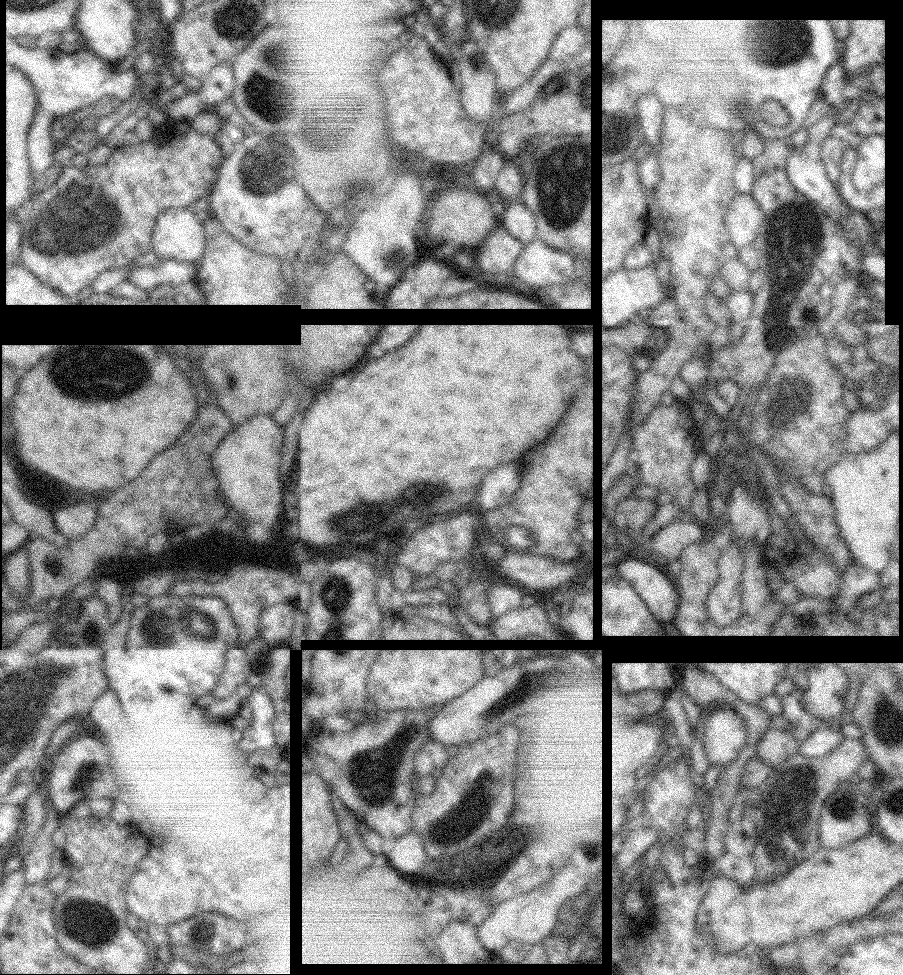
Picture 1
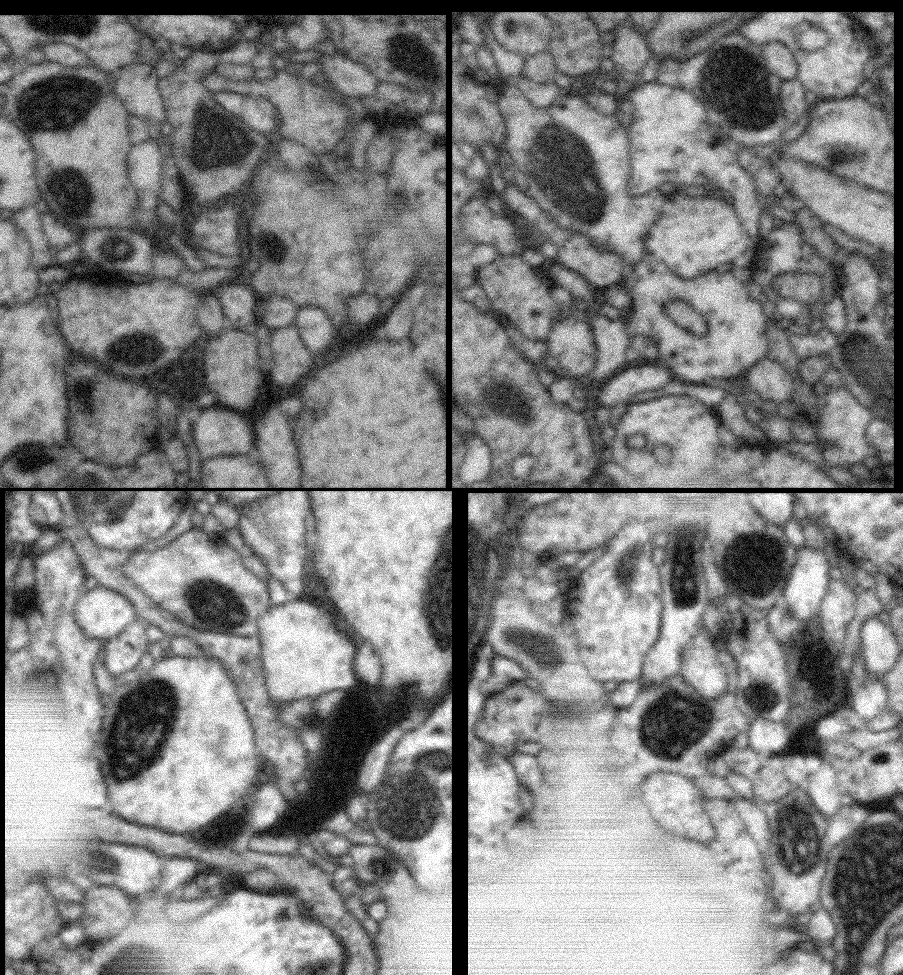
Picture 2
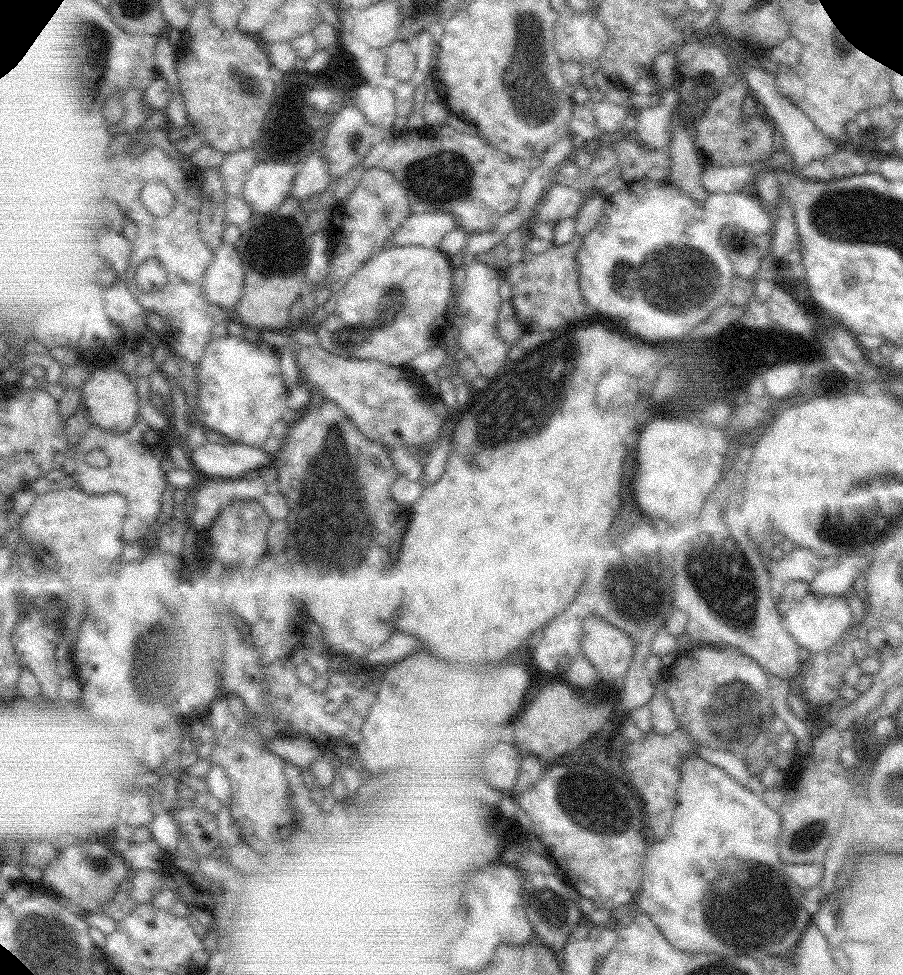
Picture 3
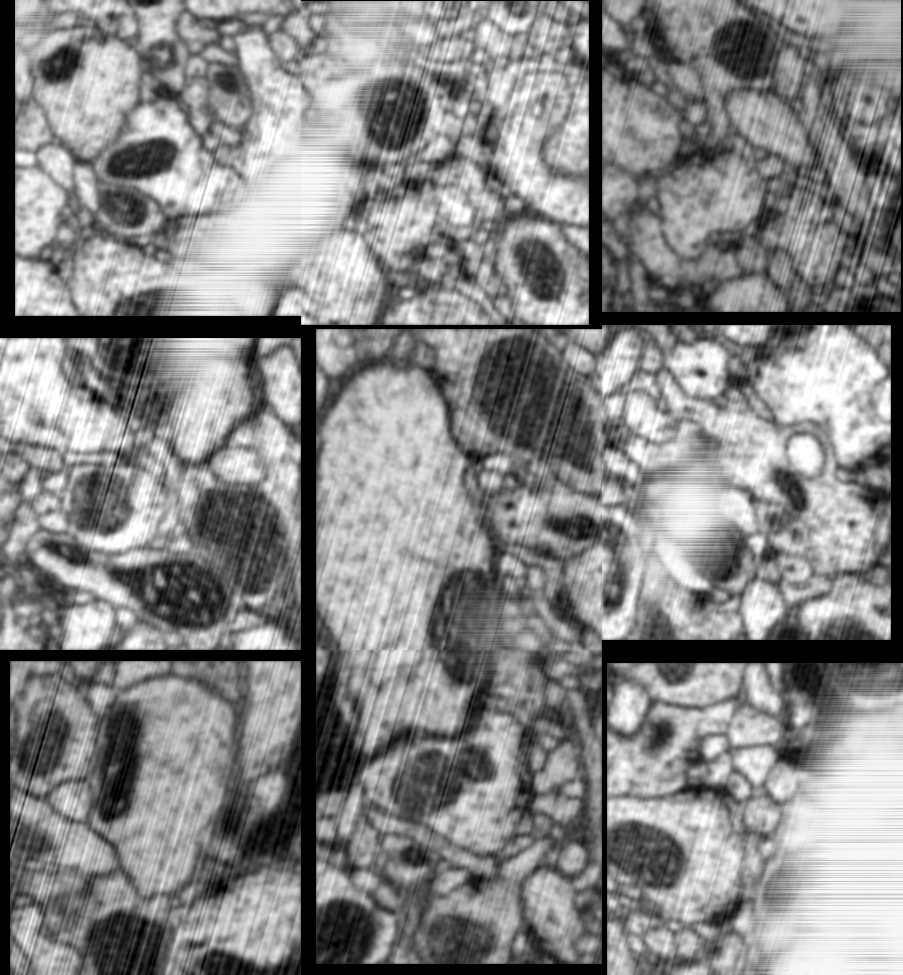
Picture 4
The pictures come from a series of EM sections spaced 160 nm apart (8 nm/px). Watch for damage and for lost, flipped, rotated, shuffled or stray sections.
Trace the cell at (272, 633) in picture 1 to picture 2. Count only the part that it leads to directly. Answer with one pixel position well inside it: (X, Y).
(443, 804)

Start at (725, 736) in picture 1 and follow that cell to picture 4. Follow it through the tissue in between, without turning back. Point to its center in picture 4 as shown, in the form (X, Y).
(753, 305)

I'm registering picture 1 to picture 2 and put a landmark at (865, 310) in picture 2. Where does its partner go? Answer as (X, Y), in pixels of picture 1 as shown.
(845, 758)

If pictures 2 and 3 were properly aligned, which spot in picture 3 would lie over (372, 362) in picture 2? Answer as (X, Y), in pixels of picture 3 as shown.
(425, 641)

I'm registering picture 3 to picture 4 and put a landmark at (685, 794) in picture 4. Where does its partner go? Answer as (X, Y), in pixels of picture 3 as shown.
(458, 117)

